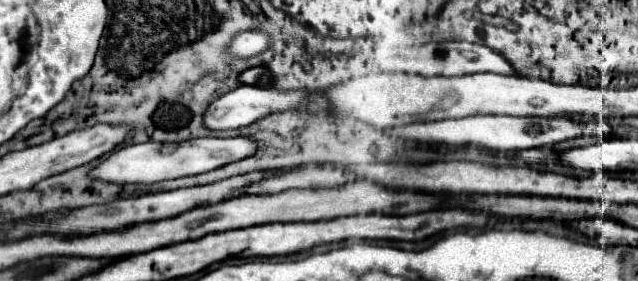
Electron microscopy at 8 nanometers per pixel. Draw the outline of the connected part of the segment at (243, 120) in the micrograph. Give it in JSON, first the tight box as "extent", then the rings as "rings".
{"extent":[204,86,308,130],"rings":[[[238,86],[236,90],[220,96],[218,100],[214,100],[204,116],[204,124],[210,130],[234,130],[240,126],[248,126],[260,118],[264,118],[266,114],[274,114],[274,112],[288,112],[294,110],[298,106],[302,106],[306,102],[308,92],[280,92],[274,88],[258,88],[258,86]]]}

